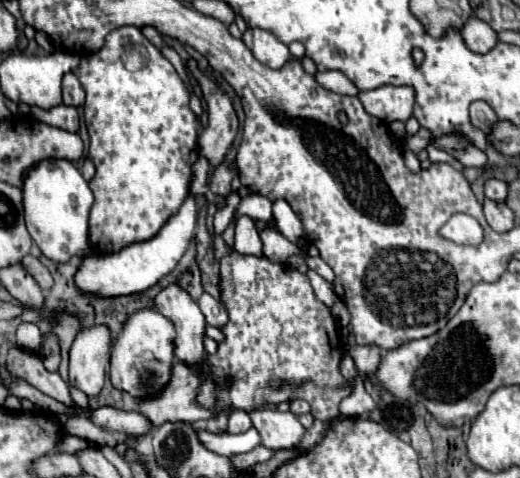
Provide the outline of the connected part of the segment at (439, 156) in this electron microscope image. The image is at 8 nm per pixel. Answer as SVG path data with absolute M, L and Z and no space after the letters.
M429 146L427 152L429 152L429 160L431 160L431 162L445 162L445 164L451 164L455 170L463 172L463 164L459 164L459 160L455 160L455 158L449 156L447 152L443 152L443 150L435 148L435 146Z

